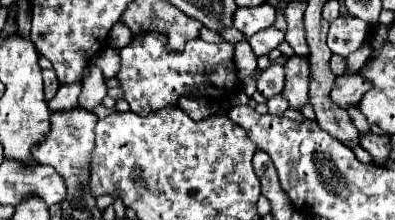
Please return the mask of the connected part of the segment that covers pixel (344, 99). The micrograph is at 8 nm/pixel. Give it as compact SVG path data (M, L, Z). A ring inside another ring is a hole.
M359 75L337 77L331 89L331 101L341 109L349 109L351 105L359 103L359 99L367 93L367 87L369 83L365 79L359 79Z

